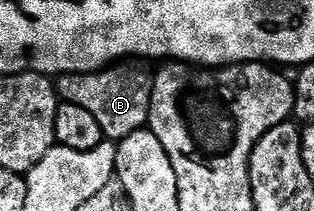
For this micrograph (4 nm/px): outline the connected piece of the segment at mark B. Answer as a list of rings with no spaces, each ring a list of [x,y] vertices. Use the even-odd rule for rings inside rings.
[[[125,58],[94,72],[73,72],[55,77],[57,97],[63,103],[90,110],[109,141],[125,140],[130,134],[141,131],[148,122],[154,72],[144,64],[147,63],[140,58]]]

